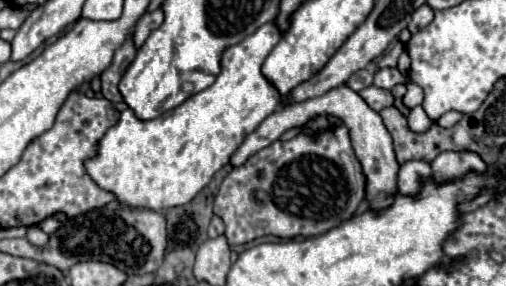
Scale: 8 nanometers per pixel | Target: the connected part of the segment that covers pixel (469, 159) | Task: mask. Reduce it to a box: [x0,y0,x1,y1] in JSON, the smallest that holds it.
[432,150,486,182]

